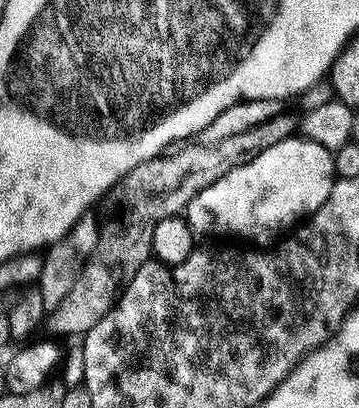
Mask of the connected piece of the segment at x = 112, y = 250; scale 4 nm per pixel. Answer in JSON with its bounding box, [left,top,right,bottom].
[48,109,299,336]

